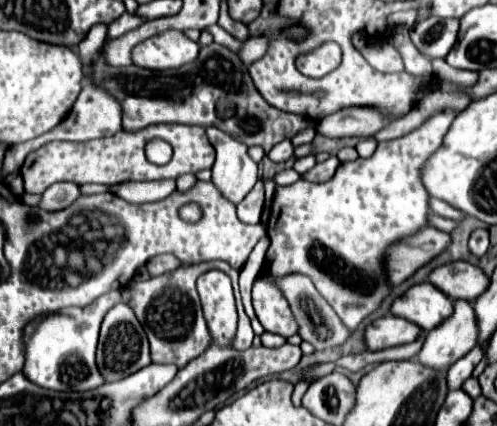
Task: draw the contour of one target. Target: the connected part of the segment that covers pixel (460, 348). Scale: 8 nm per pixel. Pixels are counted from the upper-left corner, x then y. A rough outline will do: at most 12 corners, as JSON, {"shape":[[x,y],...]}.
{"shape":[[473,304],[429,330],[415,360],[447,370],[477,344]]}

